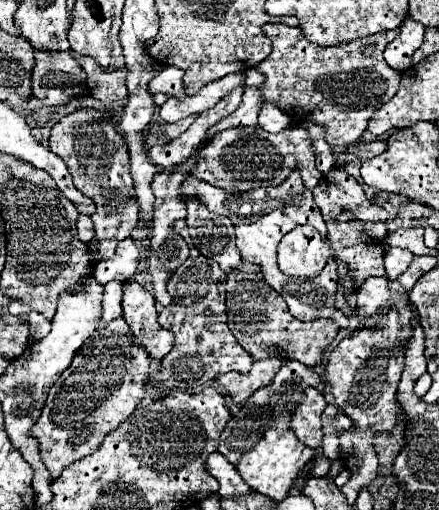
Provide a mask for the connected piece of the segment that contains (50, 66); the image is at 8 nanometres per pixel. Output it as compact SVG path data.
M35 51L31 89L33 97L45 105L67 105L71 97L89 95L87 73L67 53Z

